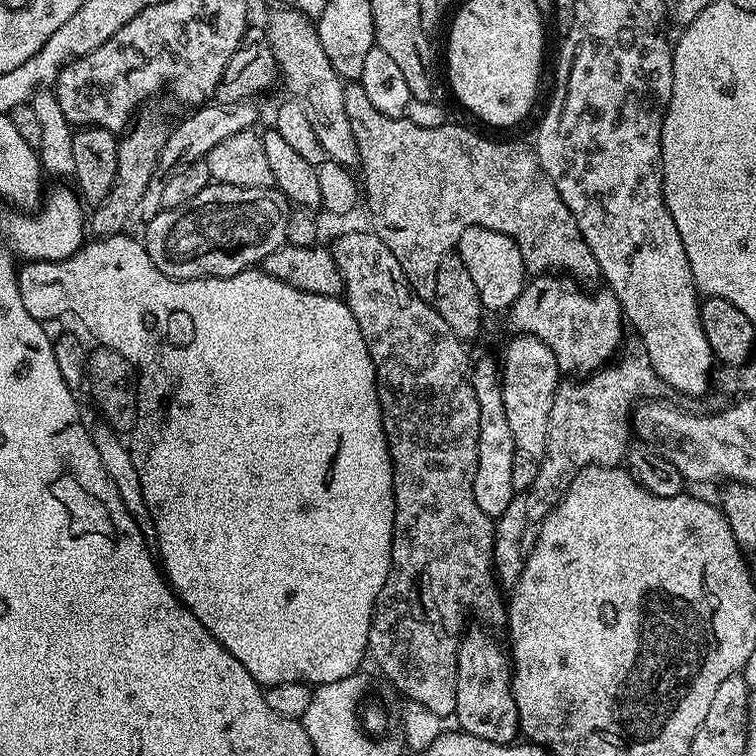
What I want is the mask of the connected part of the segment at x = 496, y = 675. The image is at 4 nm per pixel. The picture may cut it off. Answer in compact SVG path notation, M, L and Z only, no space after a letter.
M465 631L460 637L458 650L458 666L456 667L456 711L454 720L457 720L459 731L469 732L478 738L486 738L486 742L499 744L513 743L520 736L518 722L518 708L512 694L512 670L509 657L484 632Z

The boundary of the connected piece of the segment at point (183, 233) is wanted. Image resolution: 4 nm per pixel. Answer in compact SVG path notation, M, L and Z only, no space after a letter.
M213 182L204 187L202 194L194 194L190 202L177 208L165 208L147 221L142 243L150 254L150 262L175 280L205 280L207 276L236 278L242 272L263 265L266 254L274 254L274 250L284 245L289 215L288 199L275 187L243 188Z

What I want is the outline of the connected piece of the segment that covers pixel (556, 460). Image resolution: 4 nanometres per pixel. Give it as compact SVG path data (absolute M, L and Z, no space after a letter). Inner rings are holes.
M633 342L626 348L623 349L624 357L622 352L611 366L591 373L587 378L577 379L577 384L561 383L556 392L554 410L550 410L546 450L538 461L538 478L534 478L534 486L524 492L517 492L510 506L506 506L506 514L502 514L495 521L492 567L501 585L515 586L518 582L528 556L538 542L542 522L564 495L569 482L591 464L614 468L627 457L630 447L629 413L641 397L655 397L656 388L661 387L661 382L643 344ZM640 392L644 396L640 396Z

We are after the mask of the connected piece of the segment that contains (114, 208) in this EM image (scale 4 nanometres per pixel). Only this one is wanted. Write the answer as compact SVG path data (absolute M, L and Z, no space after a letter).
M156 112L139 113L138 119L119 137L118 140L118 174L114 178L114 186L110 194L101 204L95 205L90 212L90 232L93 237L118 236L137 215L142 194L146 194L146 186L150 186L150 178L156 169L158 158L162 154L162 146L166 146L170 123L164 116Z

